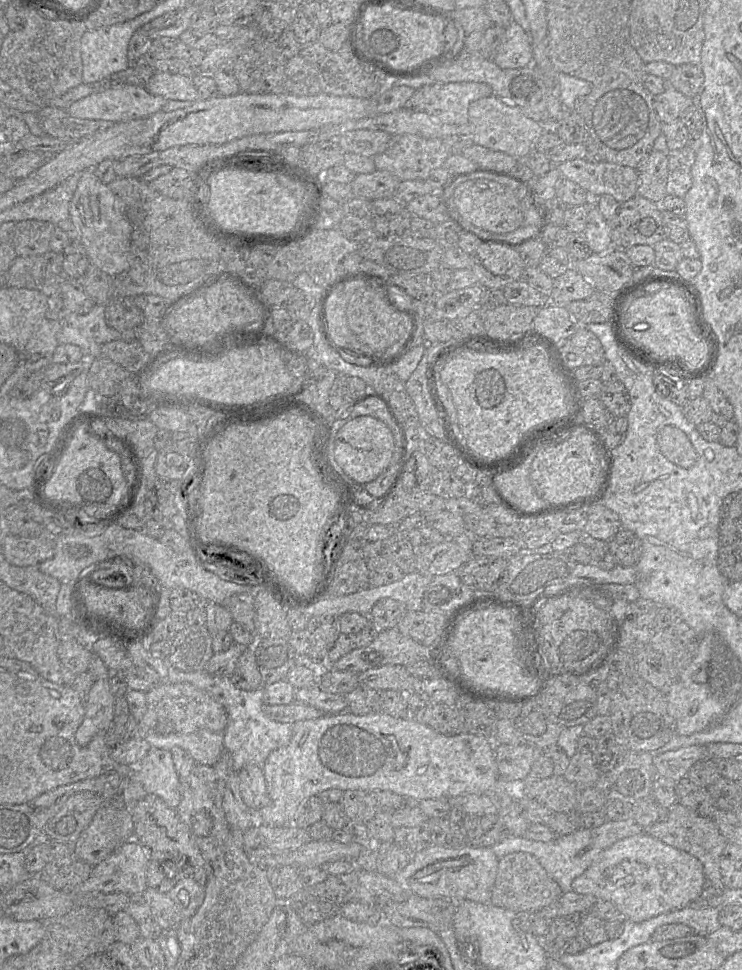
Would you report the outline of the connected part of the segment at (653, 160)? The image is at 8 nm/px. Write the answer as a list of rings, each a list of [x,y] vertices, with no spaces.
[[[652,150],[637,170],[637,194],[661,203],[667,195],[668,152]]]

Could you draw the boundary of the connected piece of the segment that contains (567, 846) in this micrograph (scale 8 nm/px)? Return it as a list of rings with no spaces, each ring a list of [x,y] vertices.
[[[633,819],[606,820],[596,828],[579,828],[568,835],[557,835],[550,842],[534,841],[525,836],[509,835],[492,848],[500,860],[514,852],[525,852],[533,855],[544,868],[548,876],[561,888],[563,893],[572,891],[572,882],[594,862],[598,855],[615,842],[640,834],[644,831]]]

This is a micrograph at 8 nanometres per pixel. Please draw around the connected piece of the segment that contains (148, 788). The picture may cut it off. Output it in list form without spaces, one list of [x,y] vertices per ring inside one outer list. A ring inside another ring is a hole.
[[[151,747],[129,777],[141,783],[147,794],[160,797],[169,807],[176,809],[180,804],[181,781],[175,770],[171,750]]]

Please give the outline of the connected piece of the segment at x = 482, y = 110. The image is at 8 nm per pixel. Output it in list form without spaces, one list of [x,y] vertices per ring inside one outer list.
[[[493,94],[470,104],[468,122],[472,126],[473,143],[517,159],[525,159],[535,149],[535,142],[544,131],[542,124],[528,117],[519,107]]]

